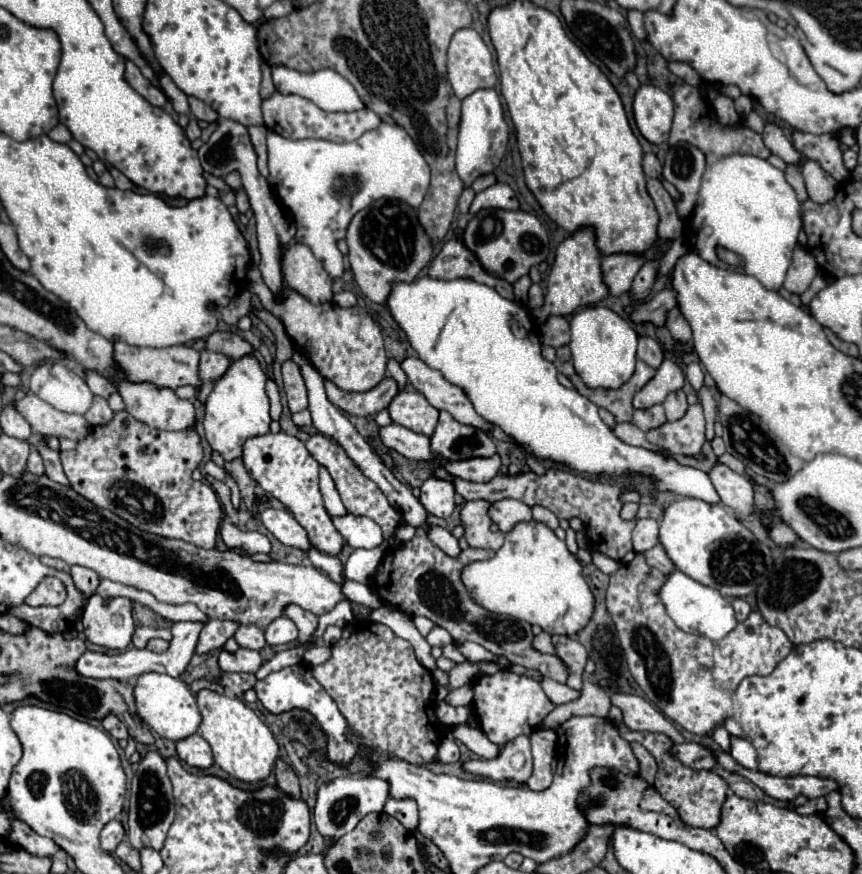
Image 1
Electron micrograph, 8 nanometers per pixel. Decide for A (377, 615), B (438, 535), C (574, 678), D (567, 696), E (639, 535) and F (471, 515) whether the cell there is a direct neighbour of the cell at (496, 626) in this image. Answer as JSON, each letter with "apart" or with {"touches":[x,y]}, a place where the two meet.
{"A":{"touches":[398,609]},"B":{"touches":[439,547]},"C":{"touches":[564,664]},"D":{"touches":[553,679]},"E":"apart","F":{"touches":[482,548]}}

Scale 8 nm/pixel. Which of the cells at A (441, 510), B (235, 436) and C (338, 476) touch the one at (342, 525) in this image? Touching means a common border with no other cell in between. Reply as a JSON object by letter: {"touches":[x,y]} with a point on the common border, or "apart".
{"A":"apart","B":"apart","C":{"touches":[371,519]}}

